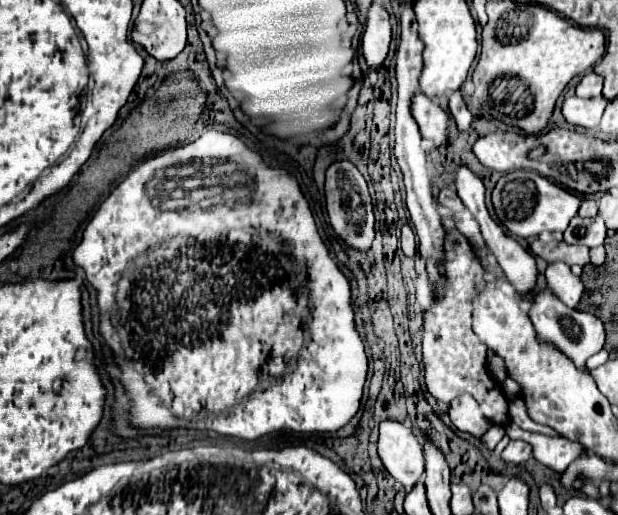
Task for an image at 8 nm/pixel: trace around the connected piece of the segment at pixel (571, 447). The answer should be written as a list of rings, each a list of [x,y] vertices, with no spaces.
[[[515,424],[507,426],[507,434],[511,440],[519,438],[529,442],[533,448],[533,458],[559,474],[565,472],[573,460],[581,458],[587,452],[583,446],[579,446],[579,442],[571,442],[561,436],[543,436],[543,434],[525,432]]]

